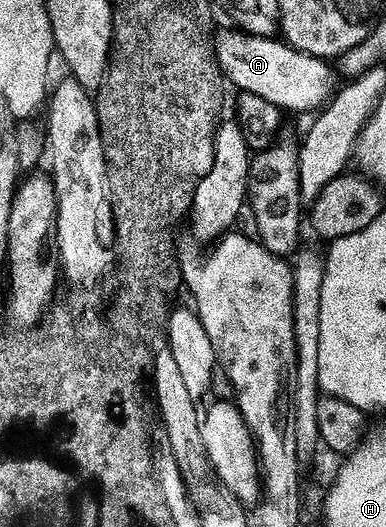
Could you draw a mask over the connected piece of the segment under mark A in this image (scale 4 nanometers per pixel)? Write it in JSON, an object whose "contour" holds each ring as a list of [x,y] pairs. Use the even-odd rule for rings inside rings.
{"contour":[[[228,28],[225,32],[220,32],[217,36],[214,36],[214,55],[216,58],[217,65],[222,73],[223,79],[226,81],[229,80],[230,83],[236,87],[236,90],[240,92],[249,92],[250,94],[256,94],[261,98],[266,98],[268,103],[273,103],[274,106],[283,110],[285,113],[288,112],[308,112],[311,108],[313,110],[319,109],[321,106],[328,104],[328,102],[332,99],[334,93],[338,88],[338,81],[336,82],[337,73],[334,71],[332,73],[332,68],[327,59],[321,58],[319,56],[312,56],[308,52],[302,52],[297,49],[290,47],[290,45],[285,44],[283,39],[280,38],[271,38],[269,36],[249,36],[247,32],[243,30],[235,30]]]}

